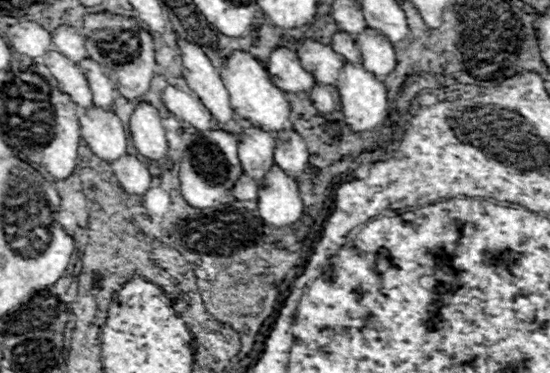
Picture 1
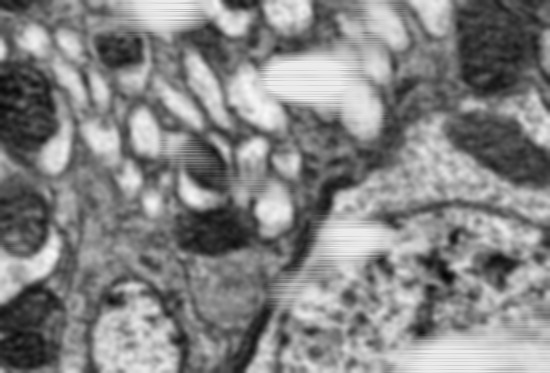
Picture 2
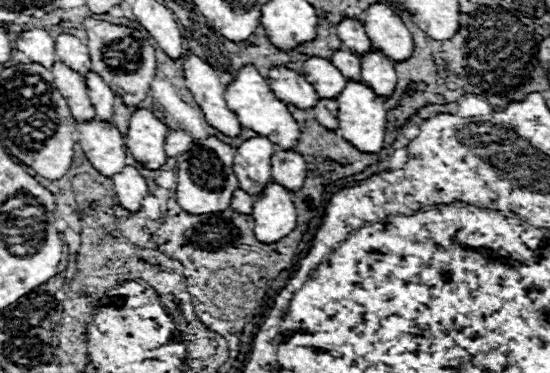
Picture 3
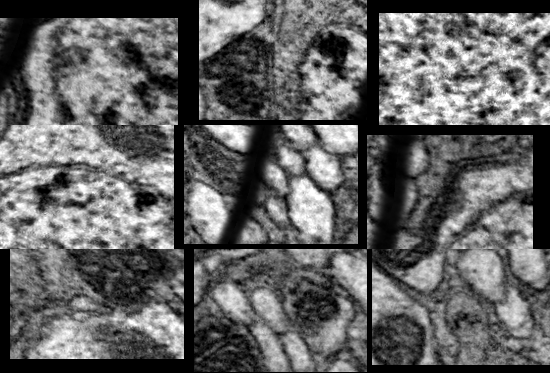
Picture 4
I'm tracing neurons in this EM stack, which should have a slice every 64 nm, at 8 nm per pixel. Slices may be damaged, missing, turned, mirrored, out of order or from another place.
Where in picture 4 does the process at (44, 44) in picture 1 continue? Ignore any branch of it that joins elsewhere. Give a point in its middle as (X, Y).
(234, 303)

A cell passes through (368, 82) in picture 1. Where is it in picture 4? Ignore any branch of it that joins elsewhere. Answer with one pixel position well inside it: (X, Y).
(311, 211)

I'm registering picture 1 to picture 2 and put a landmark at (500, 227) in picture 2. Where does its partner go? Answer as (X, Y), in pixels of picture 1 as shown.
(507, 219)

